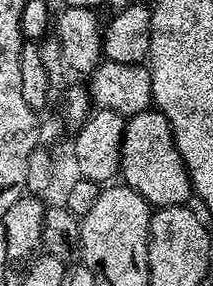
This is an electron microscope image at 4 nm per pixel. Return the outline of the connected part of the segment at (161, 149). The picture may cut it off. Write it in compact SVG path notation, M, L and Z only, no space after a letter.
M151 107L125 118L122 136L121 180L136 191L151 207L185 205L191 200L190 176L184 167L184 159L174 142L174 132L168 119Z

